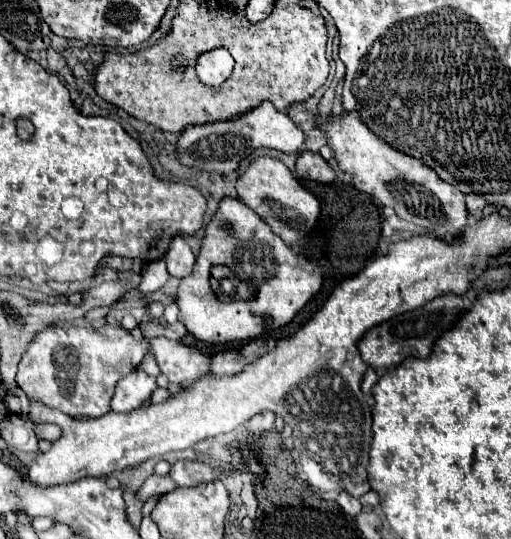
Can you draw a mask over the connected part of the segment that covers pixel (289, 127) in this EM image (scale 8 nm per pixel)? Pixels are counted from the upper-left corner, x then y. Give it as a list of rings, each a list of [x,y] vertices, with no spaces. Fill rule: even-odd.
[[[263,102],[251,112],[237,116],[235,120],[219,120],[185,128],[175,144],[175,156],[187,168],[195,168],[201,172],[231,174],[233,170],[237,170],[239,162],[245,156],[249,156],[255,148],[261,146],[275,148],[285,154],[293,154],[303,146],[303,132],[291,122],[287,114],[275,110],[271,102]]]

